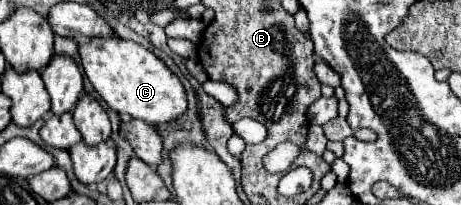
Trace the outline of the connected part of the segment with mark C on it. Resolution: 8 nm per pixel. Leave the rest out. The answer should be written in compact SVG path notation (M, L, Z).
M121 37L91 39L89 43L79 45L79 55L95 91L117 113L127 113L153 127L173 123L185 115L187 93L183 83L159 57L139 43L125 41Z

